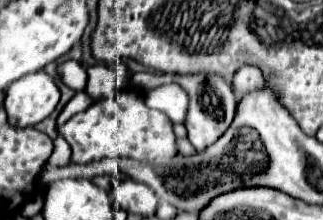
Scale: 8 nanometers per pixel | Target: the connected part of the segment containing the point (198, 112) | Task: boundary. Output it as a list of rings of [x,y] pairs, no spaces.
[[[141,71],[141,73],[135,73],[133,75],[133,85],[141,87],[145,91],[149,91],[153,87],[159,87],[163,83],[169,83],[169,81],[175,81],[183,89],[187,89],[187,93],[191,97],[189,113],[187,113],[187,121],[185,121],[185,127],[187,127],[187,133],[189,133],[189,141],[193,143],[193,147],[197,151],[207,149],[233,123],[237,99],[235,99],[235,93],[233,93],[231,85],[225,79],[221,79],[221,77],[215,77],[215,75],[205,77],[205,75],[199,75],[199,73],[191,73],[191,75],[169,75],[169,73],[159,73],[159,71]]]

